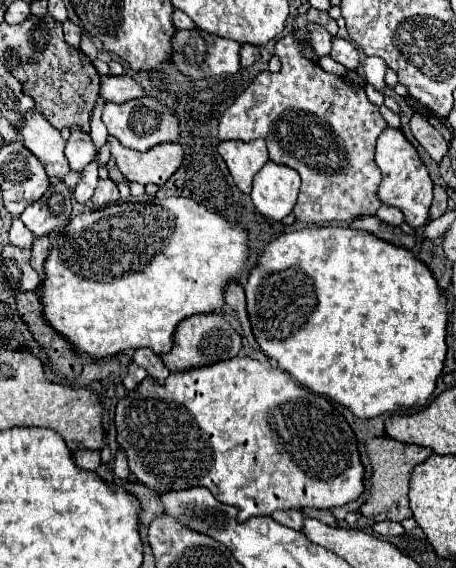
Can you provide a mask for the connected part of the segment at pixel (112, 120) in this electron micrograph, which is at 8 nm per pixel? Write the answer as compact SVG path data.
M144 96L144 98L134 98L124 104L116 102L106 102L104 112L102 112L102 122L108 128L108 134L118 138L118 142L126 148L138 150L138 152L148 152L150 148L164 144L164 142L178 142L180 140L180 120L176 114L172 114L166 104L158 102L156 98Z

